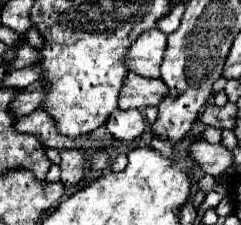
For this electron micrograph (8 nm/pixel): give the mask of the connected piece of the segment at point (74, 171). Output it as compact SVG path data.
M60 151L60 157L62 157L60 181L64 185L76 185L86 173L86 153L84 151Z

